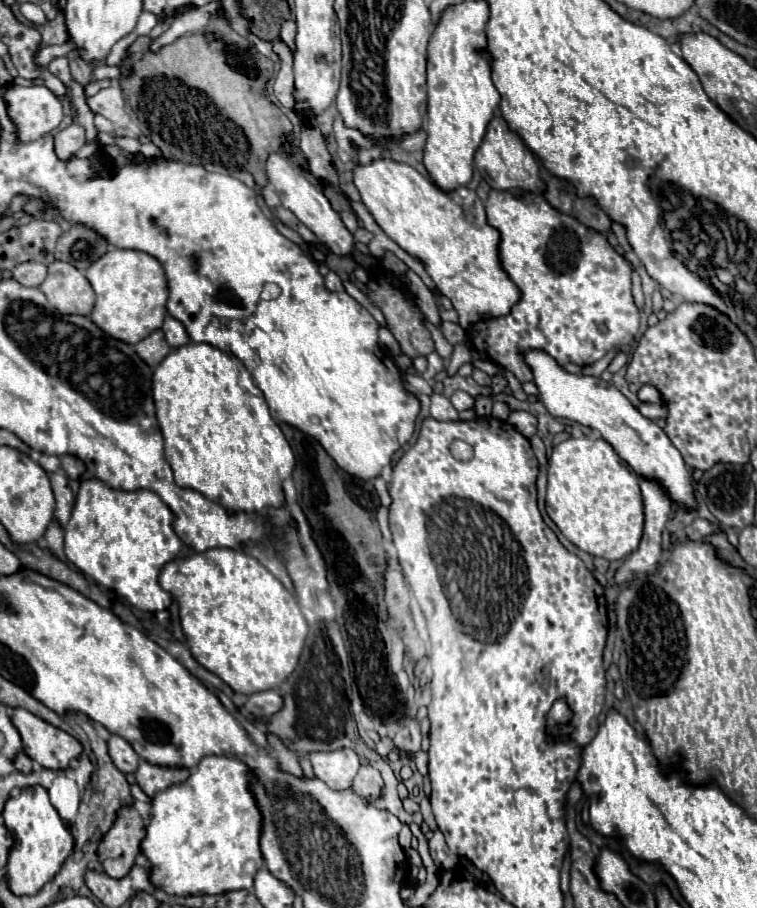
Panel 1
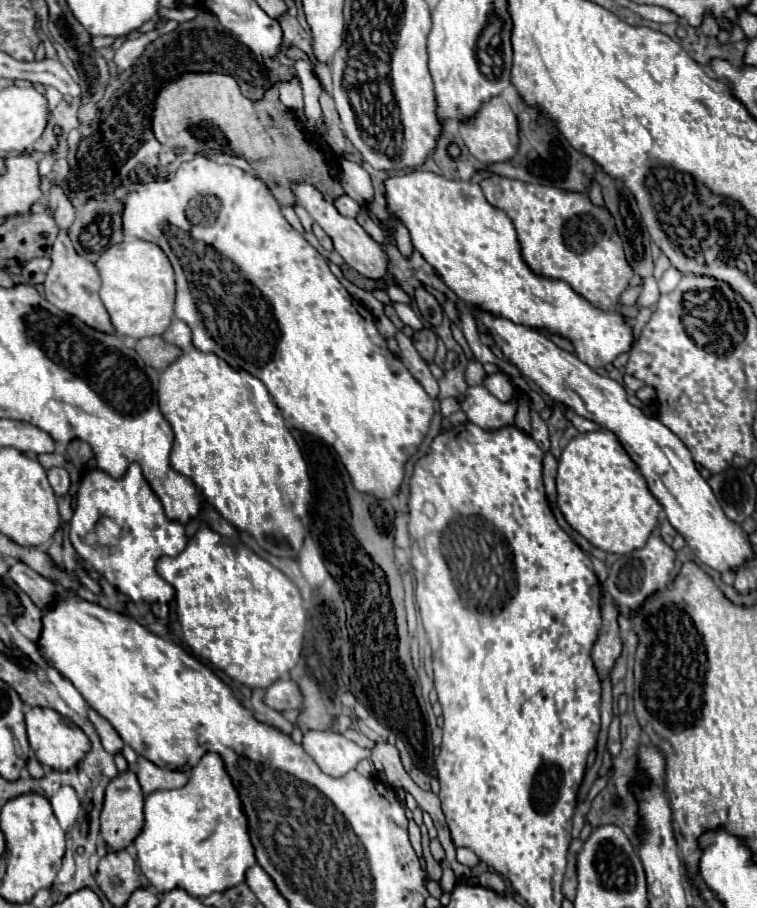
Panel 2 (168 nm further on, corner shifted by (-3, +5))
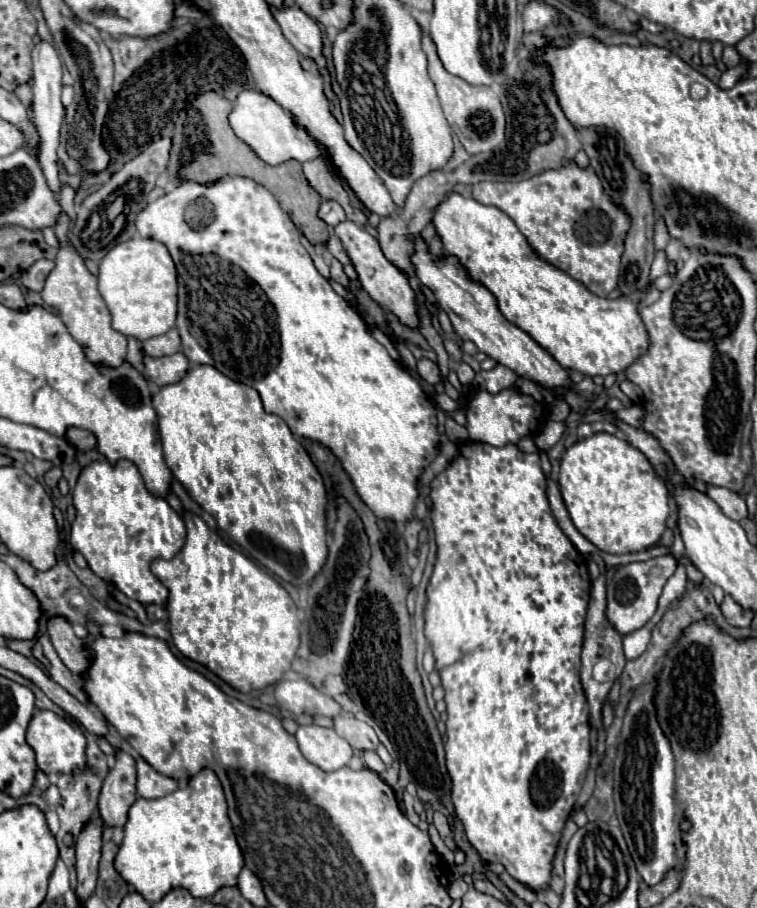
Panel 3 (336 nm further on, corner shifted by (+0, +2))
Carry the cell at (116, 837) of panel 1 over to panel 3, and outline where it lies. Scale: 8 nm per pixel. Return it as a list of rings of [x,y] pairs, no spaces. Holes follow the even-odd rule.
[[[116,750],[116,764],[104,778],[98,800],[100,818],[108,826],[124,826],[128,810],[136,800],[136,766],[124,750]]]

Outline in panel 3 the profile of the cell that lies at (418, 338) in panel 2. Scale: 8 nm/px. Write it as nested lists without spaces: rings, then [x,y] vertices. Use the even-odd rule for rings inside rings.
[[[418,360],[418,374],[422,376],[422,380],[426,380],[428,384],[438,384],[440,382],[440,374],[438,374],[438,366],[432,360]]]

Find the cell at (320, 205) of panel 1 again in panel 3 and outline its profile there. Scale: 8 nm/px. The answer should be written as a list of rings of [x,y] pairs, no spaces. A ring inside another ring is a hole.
[[[346,220],[346,222],[340,222],[338,226],[334,226],[334,232],[336,232],[336,236],[344,242],[346,252],[348,252],[348,256],[350,256],[350,260],[352,260],[352,264],[354,264],[358,276],[360,276],[360,284],[362,284],[362,288],[370,294],[370,298],[372,298],[374,302],[378,302],[384,310],[396,314],[398,320],[400,320],[404,326],[408,326],[408,328],[418,328],[416,292],[410,288],[410,284],[408,284],[408,280],[404,278],[404,274],[402,274],[394,264],[390,264],[390,262],[384,258],[380,246],[378,246],[378,240],[376,240],[374,236],[370,236],[364,228],[360,228],[360,226],[356,226],[354,222],[348,222],[348,220]]]

